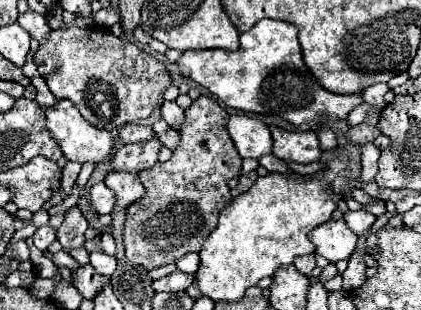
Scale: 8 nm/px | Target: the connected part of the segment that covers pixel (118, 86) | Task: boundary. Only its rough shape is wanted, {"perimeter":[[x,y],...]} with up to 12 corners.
{"perimeter":[[102,27],[52,31],[34,63],[106,131],[162,105],[162,61]]}

